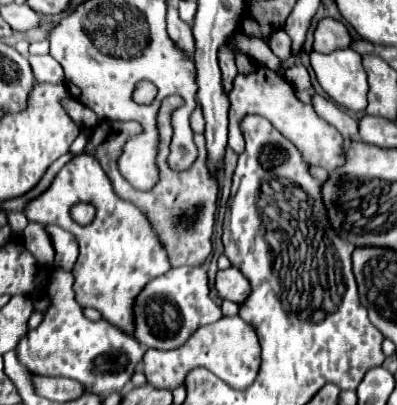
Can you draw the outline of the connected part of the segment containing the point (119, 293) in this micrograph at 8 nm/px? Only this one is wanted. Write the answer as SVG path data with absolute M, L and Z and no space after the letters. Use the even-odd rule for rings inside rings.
M76 155L56 175L52 185L36 197L24 211L28 221L46 225L54 223L70 231L78 245L80 255L72 269L74 293L80 307L94 307L106 321L116 325L128 335L134 335L134 303L140 291L156 277L170 269L164 247L160 245L148 219L130 201L122 201L112 193L108 175L100 169L100 163L92 155ZM86 201L96 205L96 217L90 225L82 227L70 217L70 205Z

